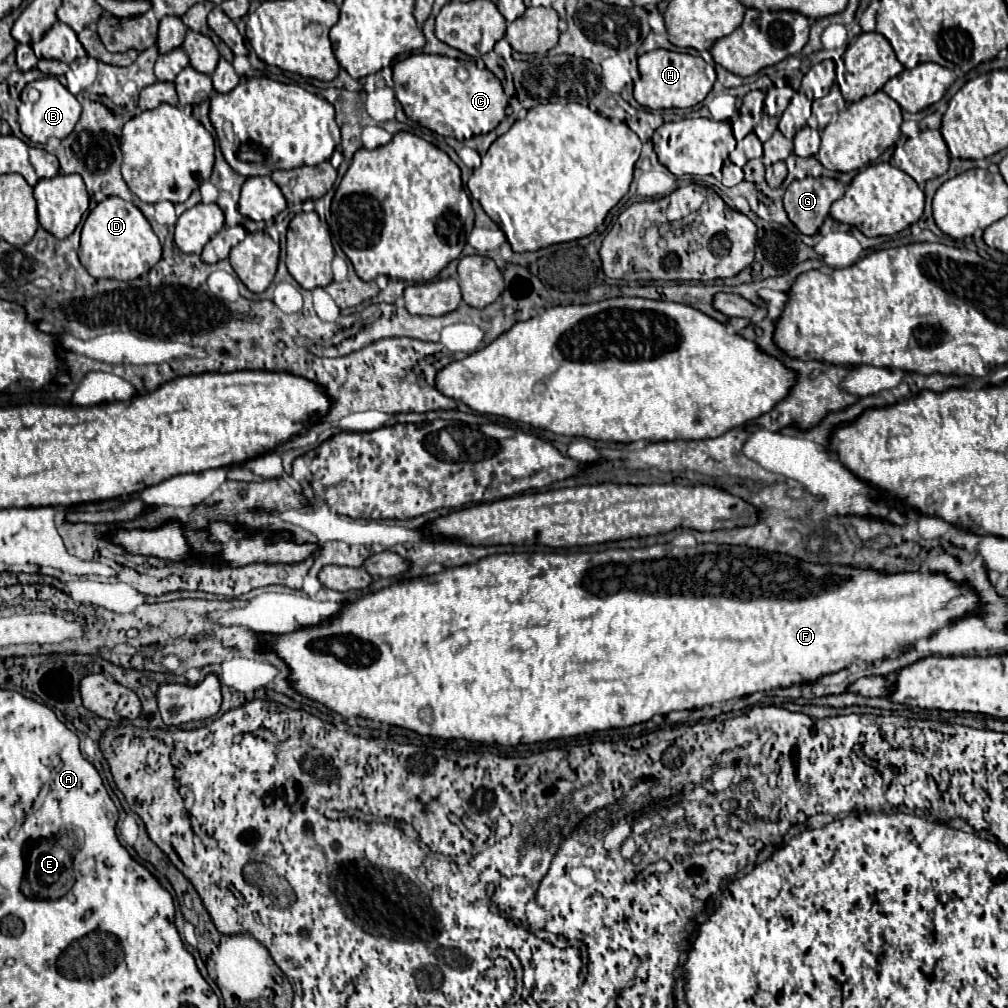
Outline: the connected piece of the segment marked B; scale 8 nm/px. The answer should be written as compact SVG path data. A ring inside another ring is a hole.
M46 76L46 78L30 82L24 88L24 92L20 94L20 100L22 100L22 104L18 108L18 114L20 114L18 124L20 124L22 134L26 138L30 138L34 144L46 144L48 138L60 138L60 140L66 138L74 130L74 126L80 118L80 102L54 76ZM30 88L36 88L40 92L40 98L36 102L28 100L28 90Z

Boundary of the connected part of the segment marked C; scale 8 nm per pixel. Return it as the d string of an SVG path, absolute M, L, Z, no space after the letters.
M424 52L410 54L394 64L394 92L408 118L420 122L422 126L430 128L440 136L454 136L460 142L494 130L504 120L508 106L508 98L502 90L502 84L490 70L486 68L480 70L474 60L458 60L448 56L424 54Z

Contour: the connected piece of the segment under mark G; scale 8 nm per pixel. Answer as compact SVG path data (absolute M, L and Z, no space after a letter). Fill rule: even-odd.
M836 178L794 180L784 194L784 208L788 218L802 234L814 236L828 216L830 206L844 196L844 184Z

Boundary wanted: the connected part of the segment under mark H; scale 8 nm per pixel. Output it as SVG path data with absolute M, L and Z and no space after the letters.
M662 48L642 54L637 63L640 77L634 83L633 96L641 106L651 110L696 106L708 96L717 78L715 68L700 56L670 52Z

